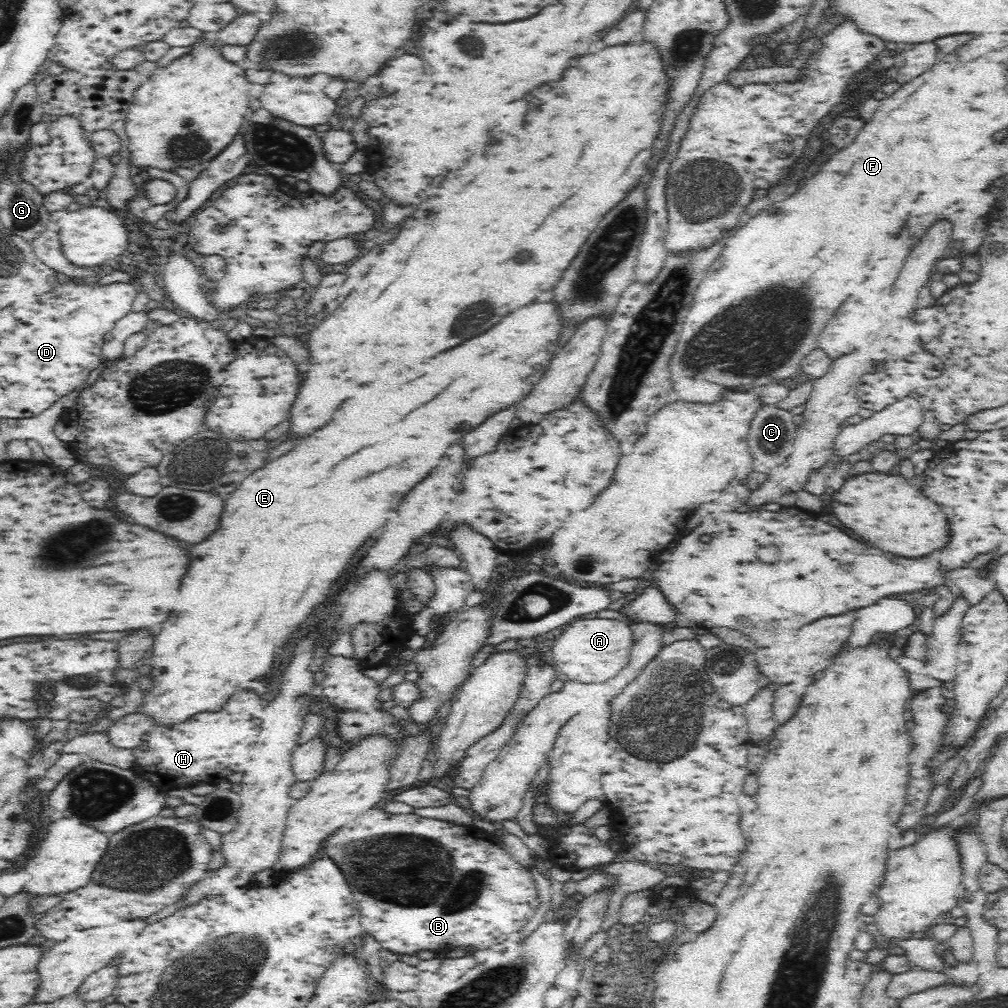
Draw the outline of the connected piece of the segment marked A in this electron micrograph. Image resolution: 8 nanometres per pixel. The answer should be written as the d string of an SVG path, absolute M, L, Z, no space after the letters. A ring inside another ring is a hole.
M578 617L562 626L555 634L551 655L555 668L563 678L603 683L606 679L618 676L628 662L633 632L630 622L624 619Z

